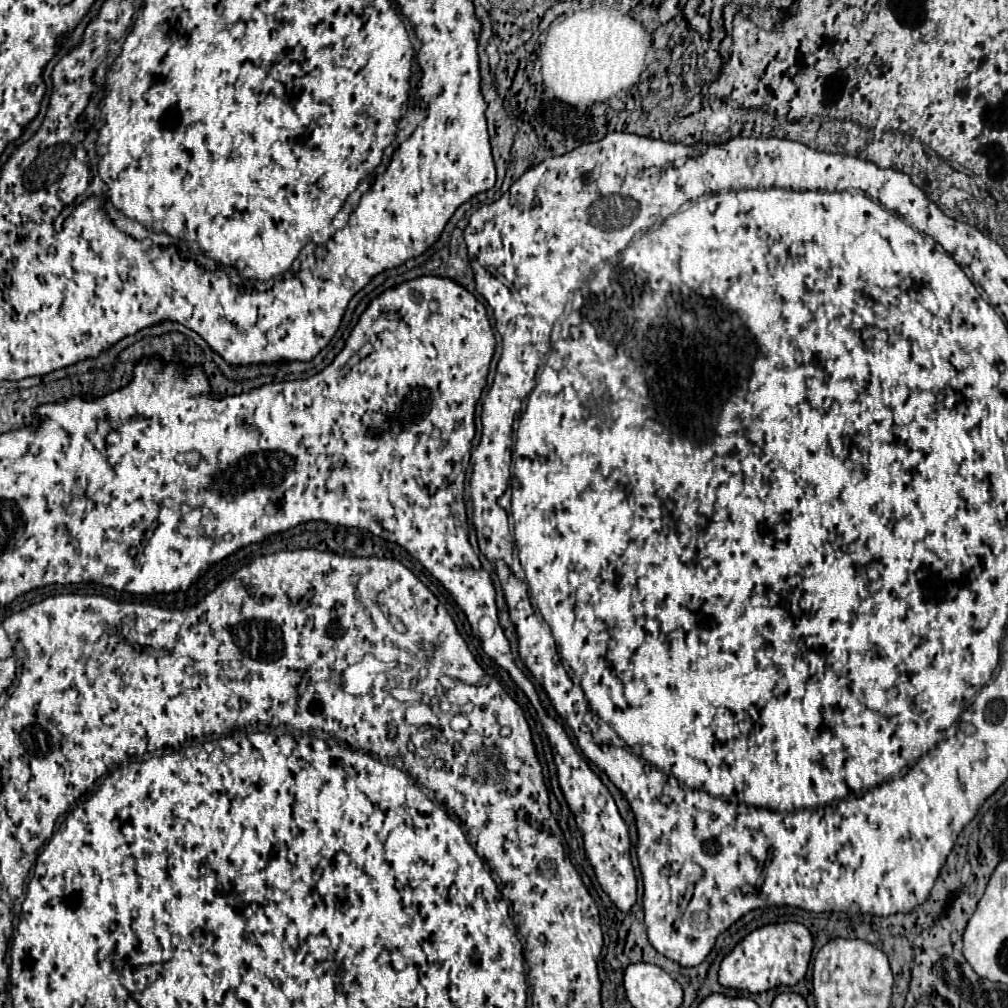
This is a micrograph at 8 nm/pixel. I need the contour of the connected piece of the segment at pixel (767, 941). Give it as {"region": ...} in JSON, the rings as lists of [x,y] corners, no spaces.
{"region":[[[801,923],[765,925],[749,933],[721,963],[719,983],[727,989],[745,993],[765,993],[779,985],[797,985],[809,967],[813,935]]]}

